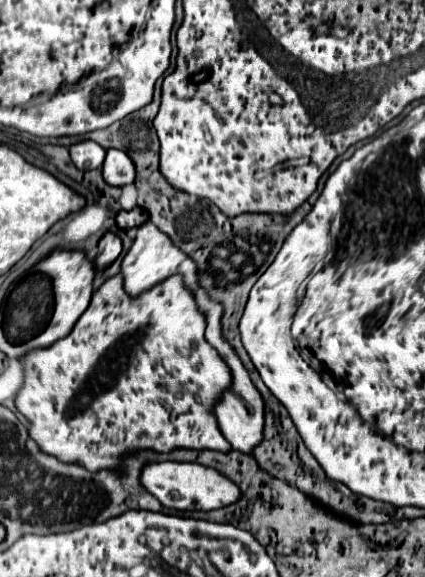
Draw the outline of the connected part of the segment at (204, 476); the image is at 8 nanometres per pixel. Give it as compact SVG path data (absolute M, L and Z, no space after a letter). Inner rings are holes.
M175 461L151 463L141 473L141 485L145 485L145 489L149 489L149 493L153 493L165 507L181 511L221 509L241 499L241 489L233 481L229 481L219 471L199 463L175 463Z

